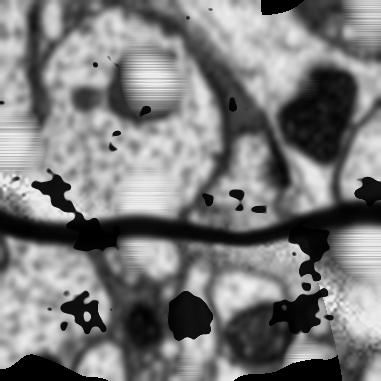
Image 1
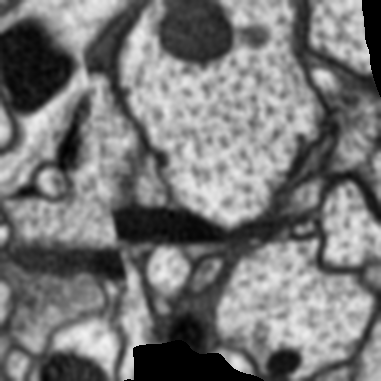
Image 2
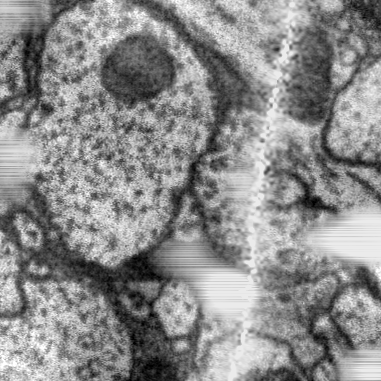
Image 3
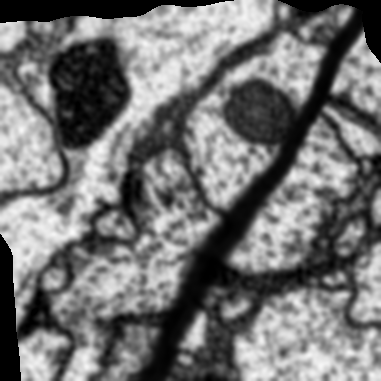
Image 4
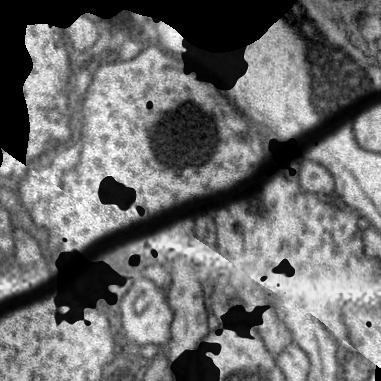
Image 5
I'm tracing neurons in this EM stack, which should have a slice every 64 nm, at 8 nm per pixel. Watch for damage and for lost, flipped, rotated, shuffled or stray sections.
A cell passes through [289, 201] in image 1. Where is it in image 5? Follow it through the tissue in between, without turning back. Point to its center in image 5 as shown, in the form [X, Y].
[314, 178]

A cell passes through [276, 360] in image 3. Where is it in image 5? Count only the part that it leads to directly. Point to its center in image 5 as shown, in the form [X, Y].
[237, 375]

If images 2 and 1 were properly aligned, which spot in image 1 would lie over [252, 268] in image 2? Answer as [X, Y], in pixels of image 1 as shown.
[74, 263]

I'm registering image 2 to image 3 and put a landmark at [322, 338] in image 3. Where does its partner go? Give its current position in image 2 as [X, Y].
[21, 328]

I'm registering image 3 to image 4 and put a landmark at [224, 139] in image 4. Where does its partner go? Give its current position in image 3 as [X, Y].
[177, 95]

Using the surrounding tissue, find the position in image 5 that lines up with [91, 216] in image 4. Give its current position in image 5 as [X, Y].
[333, 174]

